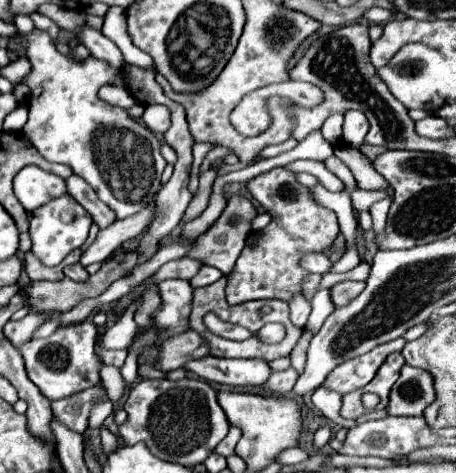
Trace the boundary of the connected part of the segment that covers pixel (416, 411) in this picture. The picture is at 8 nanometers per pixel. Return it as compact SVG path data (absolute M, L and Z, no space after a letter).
M403 366L399 380L393 384L387 404L391 416L419 416L435 400L433 376L415 366Z

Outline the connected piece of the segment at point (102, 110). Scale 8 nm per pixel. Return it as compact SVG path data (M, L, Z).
M37 28L27 36L17 32L9 38L7 48L11 52L23 48L31 62L31 72L23 78L23 84L31 90L29 120L23 126L23 134L41 156L49 162L71 166L115 210L117 218L127 218L153 202L167 164L161 156L161 140L141 120L131 118L125 108L111 106L99 98L101 84L109 84L117 70L93 56L81 62L63 56L51 36Z

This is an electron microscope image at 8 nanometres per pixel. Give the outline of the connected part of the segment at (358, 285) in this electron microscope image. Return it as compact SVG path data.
M339 282L333 286L333 292L331 292L331 298L335 302L335 306L343 306L347 304L349 300L353 300L355 296L359 296L365 288L365 282Z

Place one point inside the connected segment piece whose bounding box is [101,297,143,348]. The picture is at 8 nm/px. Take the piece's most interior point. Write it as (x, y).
(119, 335)

